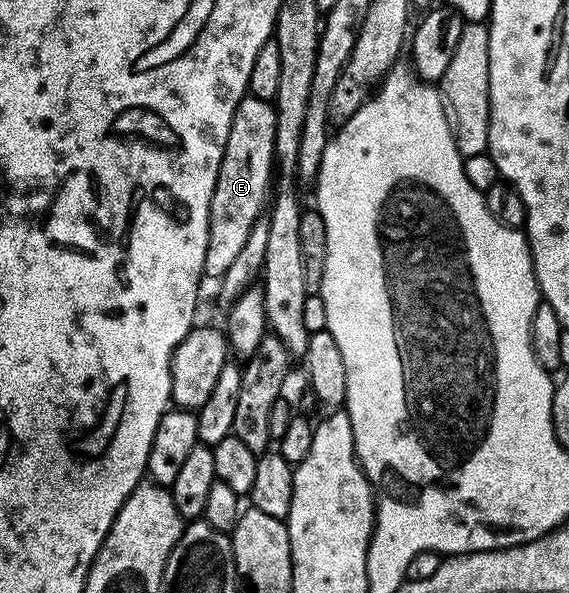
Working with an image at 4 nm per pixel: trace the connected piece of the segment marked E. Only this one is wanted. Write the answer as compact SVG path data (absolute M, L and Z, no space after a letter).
M245 94L236 107L230 125L230 133L226 141L224 156L218 169L218 177L214 185L214 193L210 197L210 217L208 218L208 244L206 245L205 276L219 281L224 278L226 269L238 257L242 245L250 237L254 225L265 214L270 203L270 192L274 187L274 160L276 158L276 109L267 99L255 99Z

